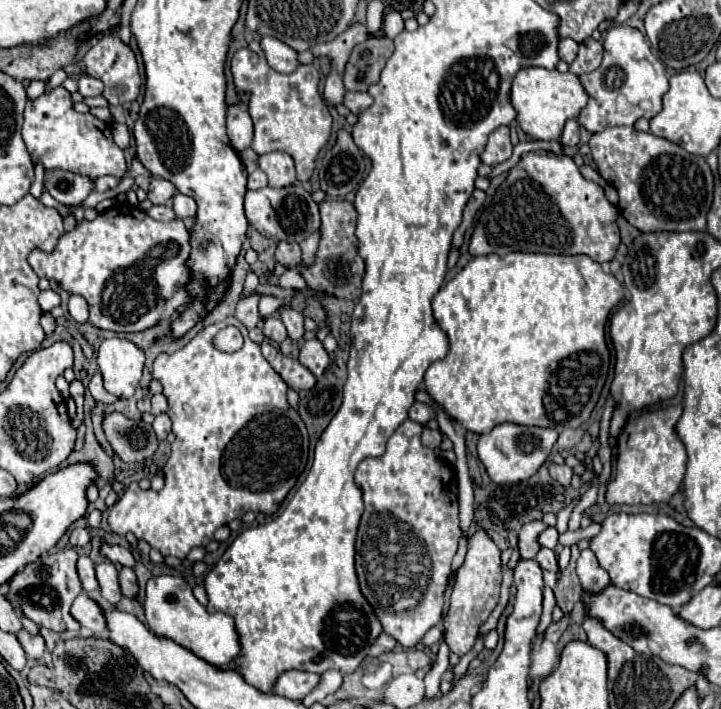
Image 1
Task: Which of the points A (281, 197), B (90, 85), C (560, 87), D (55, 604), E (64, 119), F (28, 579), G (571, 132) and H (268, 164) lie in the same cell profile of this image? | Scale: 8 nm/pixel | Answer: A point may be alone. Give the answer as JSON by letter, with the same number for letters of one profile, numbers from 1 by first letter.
{"A":1,"B":2,"C":3,"D":4,"E":5,"F":4,"G":6,"H":7}

